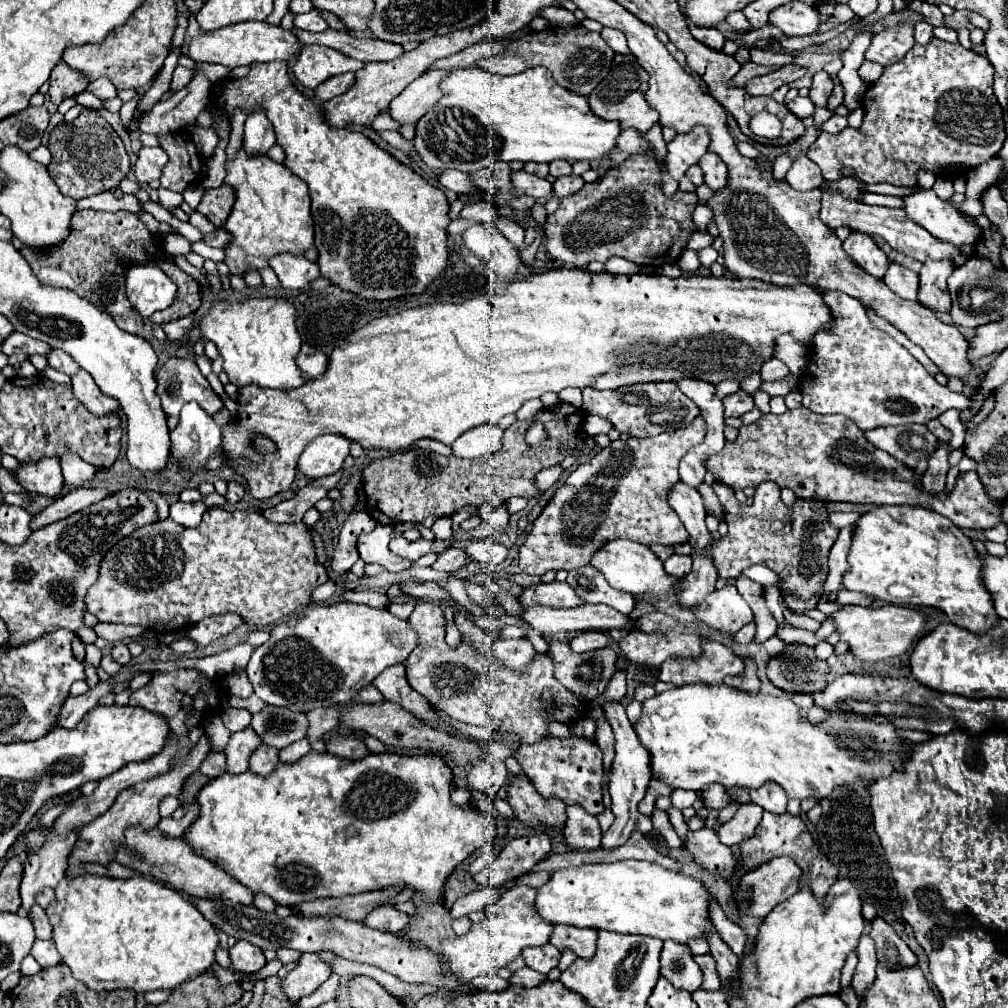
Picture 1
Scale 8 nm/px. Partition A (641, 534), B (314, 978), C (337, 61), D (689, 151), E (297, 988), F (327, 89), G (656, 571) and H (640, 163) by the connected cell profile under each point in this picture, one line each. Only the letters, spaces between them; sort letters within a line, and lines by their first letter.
A
B E
C
D
F
G
H

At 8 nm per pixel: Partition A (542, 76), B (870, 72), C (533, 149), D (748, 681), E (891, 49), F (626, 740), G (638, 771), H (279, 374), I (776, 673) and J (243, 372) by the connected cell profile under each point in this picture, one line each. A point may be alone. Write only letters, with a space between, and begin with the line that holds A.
A C
B
D
E
F G
H J
I

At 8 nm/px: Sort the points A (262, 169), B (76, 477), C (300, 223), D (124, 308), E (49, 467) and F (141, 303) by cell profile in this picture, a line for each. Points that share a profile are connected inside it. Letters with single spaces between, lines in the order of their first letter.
A C
B
D
E
F

